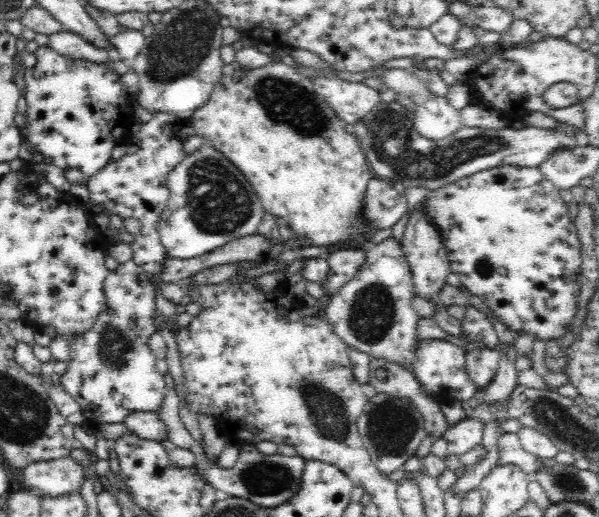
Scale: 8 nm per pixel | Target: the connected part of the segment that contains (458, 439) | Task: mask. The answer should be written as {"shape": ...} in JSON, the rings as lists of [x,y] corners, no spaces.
{"shape":[[[465,418],[448,429],[442,438],[447,442],[449,454],[460,457],[480,446],[484,427],[485,423]]]}

